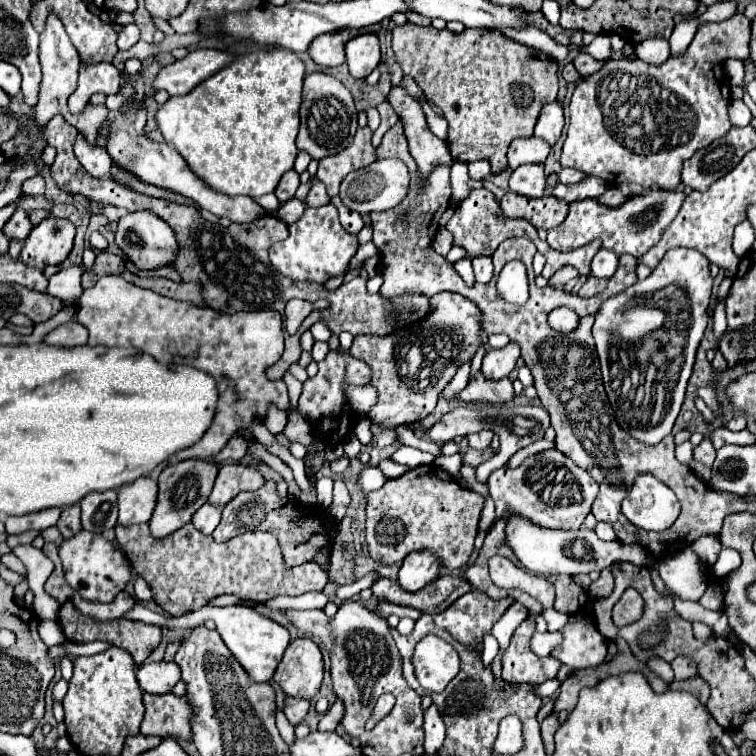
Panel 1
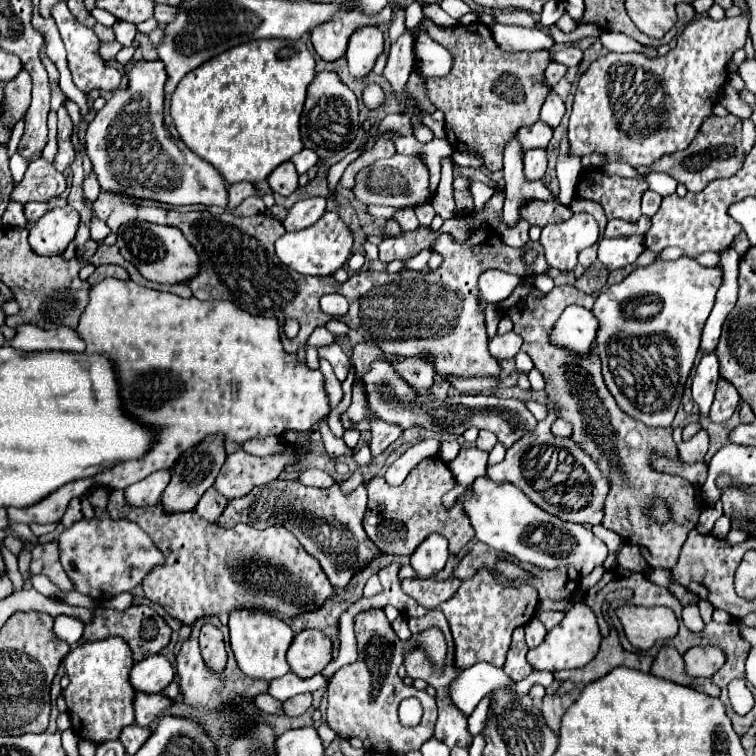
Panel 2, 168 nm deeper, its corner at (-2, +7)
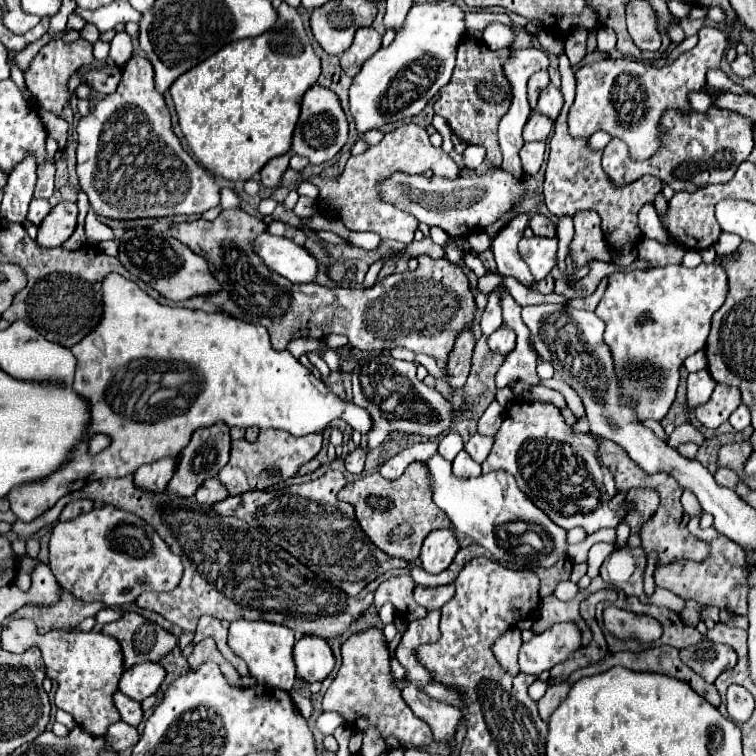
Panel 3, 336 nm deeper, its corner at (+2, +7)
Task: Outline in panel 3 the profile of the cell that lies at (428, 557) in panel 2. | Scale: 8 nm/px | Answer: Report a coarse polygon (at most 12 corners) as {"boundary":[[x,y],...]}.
{"boundary":[[450,529],[422,543],[422,569],[442,573],[460,545]]}

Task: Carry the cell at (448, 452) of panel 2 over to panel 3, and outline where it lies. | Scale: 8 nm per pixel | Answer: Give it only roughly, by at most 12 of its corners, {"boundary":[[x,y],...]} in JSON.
{"boundary":[[456,433],[440,441],[438,453],[452,461],[462,449],[464,441]]}

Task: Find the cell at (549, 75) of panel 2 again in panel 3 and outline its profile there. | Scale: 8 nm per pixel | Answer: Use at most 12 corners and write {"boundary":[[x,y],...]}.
{"boundary":[[536,71],[528,81],[528,101],[534,109],[540,91],[548,87],[548,71]]}

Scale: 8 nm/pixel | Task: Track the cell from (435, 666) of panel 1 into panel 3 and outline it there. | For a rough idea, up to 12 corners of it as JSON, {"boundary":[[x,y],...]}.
{"boundary":[[378,627],[342,643],[322,709],[408,747],[434,741],[396,687]]}

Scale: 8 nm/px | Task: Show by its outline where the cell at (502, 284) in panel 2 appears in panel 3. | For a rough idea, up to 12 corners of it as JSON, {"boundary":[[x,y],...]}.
{"boundary":[[506,285],[488,293],[488,305],[480,321],[484,335],[502,325],[502,295]]}

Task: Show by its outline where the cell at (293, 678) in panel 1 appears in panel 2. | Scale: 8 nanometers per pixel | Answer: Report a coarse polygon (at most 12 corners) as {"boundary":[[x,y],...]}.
{"boundary":[[316,629],[298,633],[288,663],[314,677],[332,661],[332,641]]}

